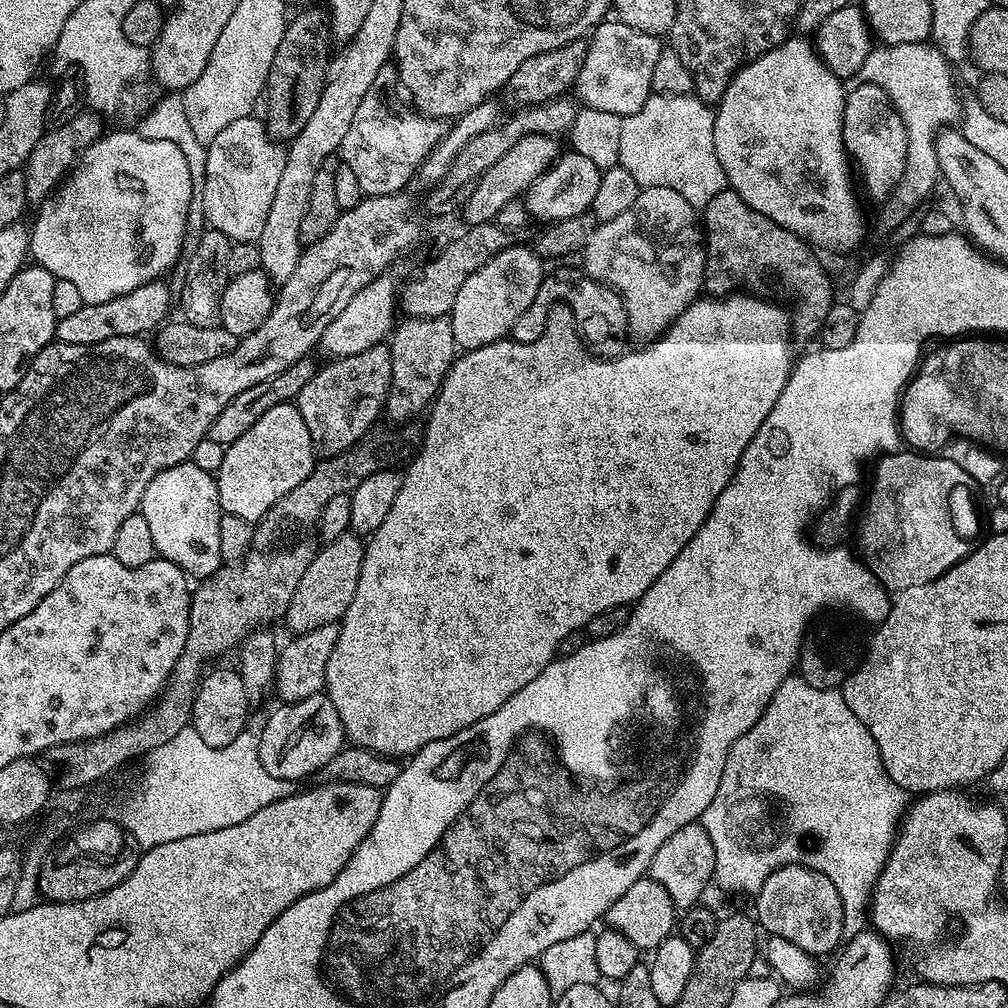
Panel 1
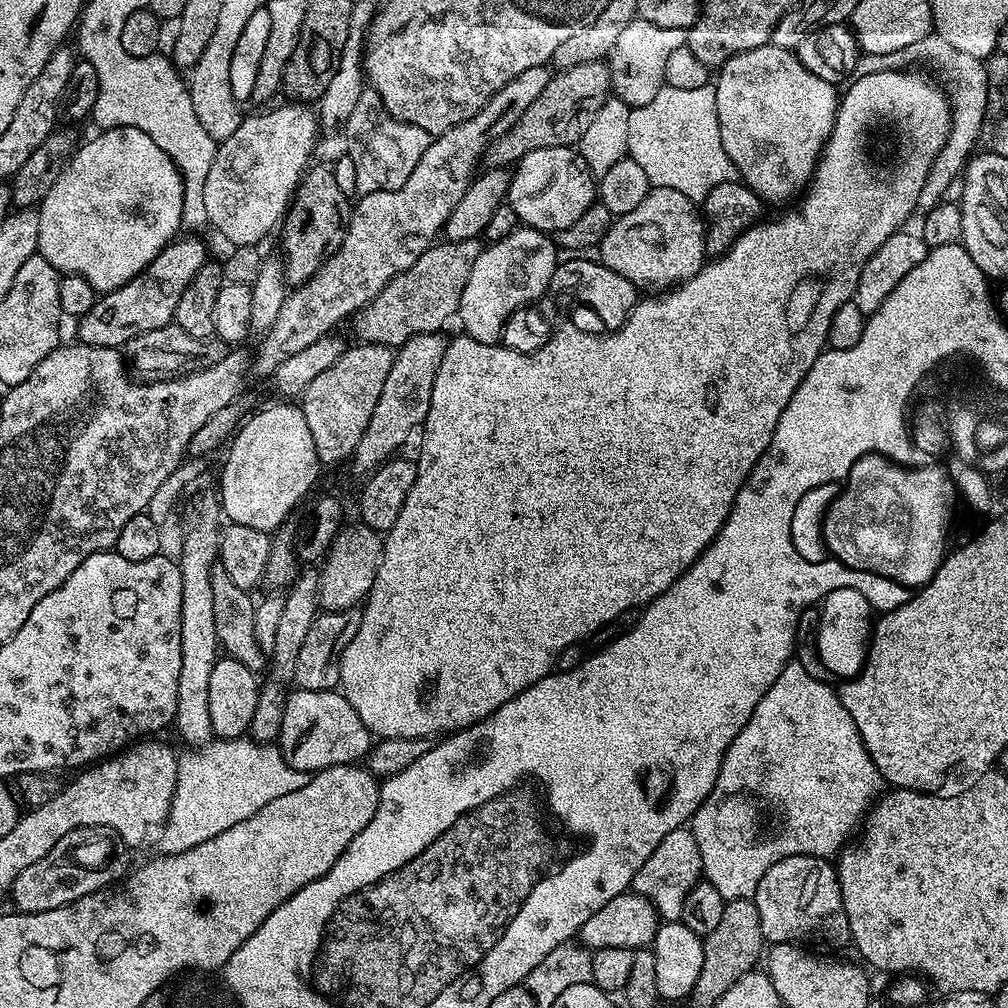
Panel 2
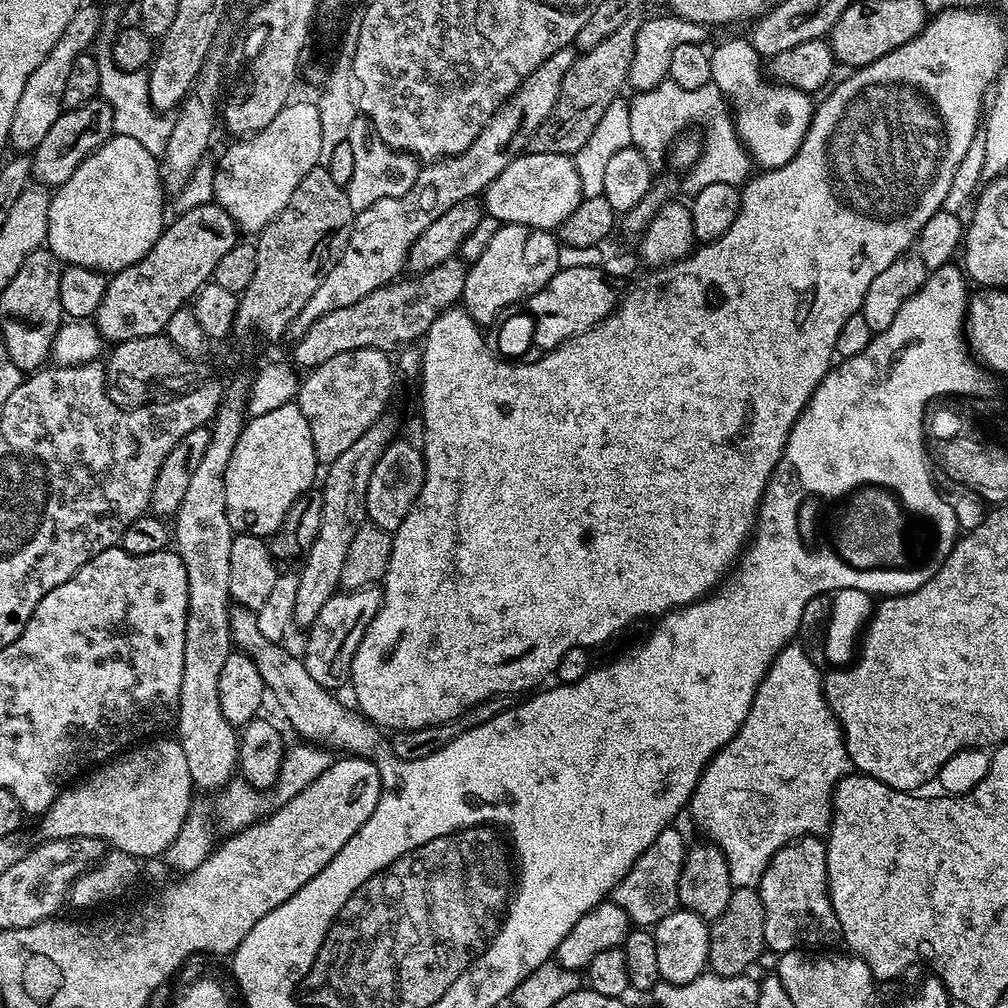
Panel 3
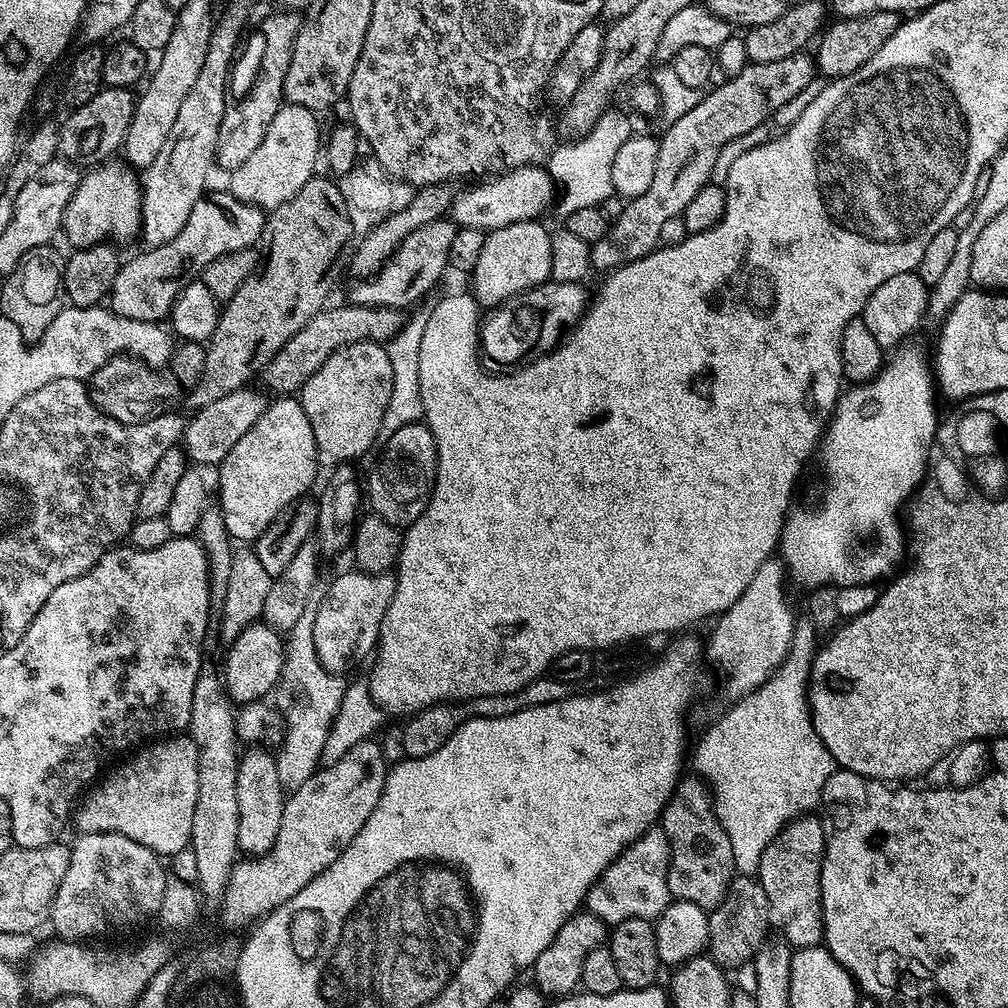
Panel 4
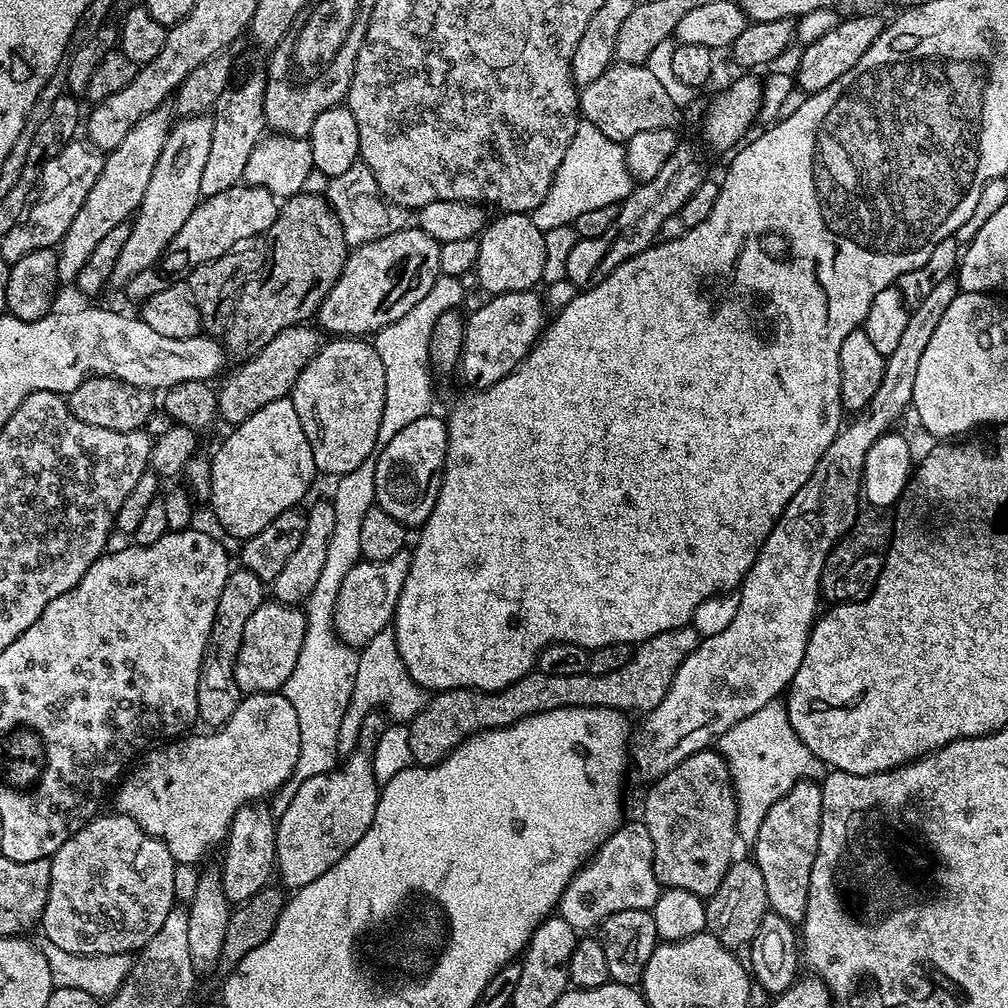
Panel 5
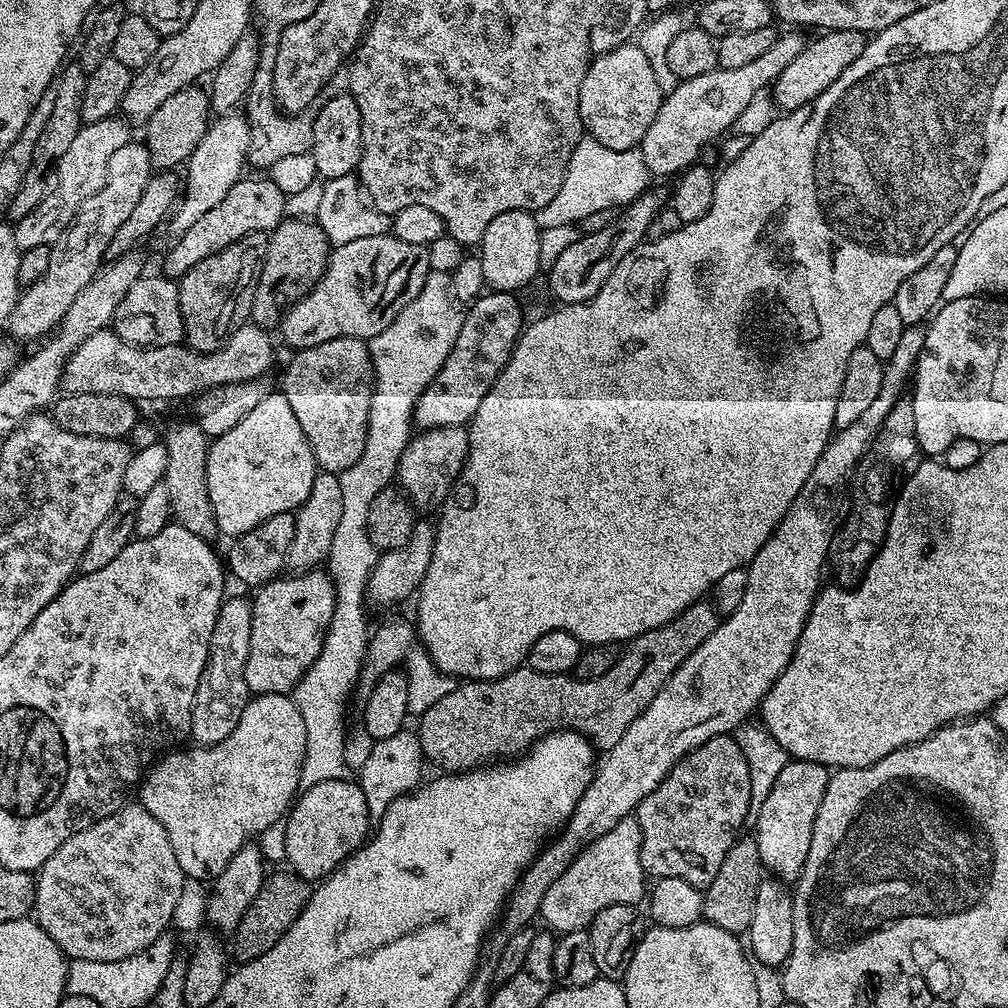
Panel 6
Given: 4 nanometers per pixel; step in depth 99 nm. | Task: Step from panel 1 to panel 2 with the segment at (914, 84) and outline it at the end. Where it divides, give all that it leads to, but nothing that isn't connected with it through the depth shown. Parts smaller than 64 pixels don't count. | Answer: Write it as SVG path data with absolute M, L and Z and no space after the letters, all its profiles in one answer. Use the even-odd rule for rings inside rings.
M933 32L922 38L913 45L904 46L900 50L891 51L890 54L857 55L855 64L848 73L851 81L858 78L866 78L869 74L876 74L891 71L903 71L920 64L928 66L939 74L945 83L944 92L953 110L953 125L951 134L941 147L940 153L936 155L933 165L928 173L927 182L924 184L923 192L919 196L917 209L921 213L926 213L934 206L943 201L943 196L949 188L952 180L959 177L968 159L973 153L973 146L977 142L986 112L989 111L988 105L988 82L986 64L980 60L965 54L954 48L946 39Z

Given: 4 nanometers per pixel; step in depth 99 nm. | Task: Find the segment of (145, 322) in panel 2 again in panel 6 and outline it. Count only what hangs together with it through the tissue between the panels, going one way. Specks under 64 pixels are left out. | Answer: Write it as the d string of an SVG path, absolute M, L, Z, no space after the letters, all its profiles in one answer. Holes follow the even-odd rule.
M241 178L214 206L214 210L202 214L190 230L186 230L183 236L175 241L176 245L164 256L163 275L169 278L179 278L188 273L190 266L198 266L202 258L210 258L210 254L218 254L218 250L226 250L234 242L238 242L251 232L271 233L272 229L279 226L286 219L286 194L278 190L276 183L271 178L264 180L248 180Z

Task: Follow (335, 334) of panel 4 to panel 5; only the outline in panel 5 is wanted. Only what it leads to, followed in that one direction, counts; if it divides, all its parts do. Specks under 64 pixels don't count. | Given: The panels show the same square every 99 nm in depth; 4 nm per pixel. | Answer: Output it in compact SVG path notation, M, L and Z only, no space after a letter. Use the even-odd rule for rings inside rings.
M307 323L295 324L282 330L282 334L274 334L274 338L262 346L257 356L243 361L240 369L224 385L219 385L216 406L221 421L224 419L228 426L241 424L250 418L250 414L262 410L262 406L270 406L270 402L283 400L291 393L298 374L314 358L322 343L321 333L315 327L308 327L312 326Z

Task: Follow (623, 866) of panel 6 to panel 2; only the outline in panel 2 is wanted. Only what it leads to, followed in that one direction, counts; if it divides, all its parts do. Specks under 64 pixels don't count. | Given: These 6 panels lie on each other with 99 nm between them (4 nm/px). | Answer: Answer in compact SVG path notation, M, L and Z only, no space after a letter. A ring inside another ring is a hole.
M691 827L670 830L670 834L666 834L666 838L658 842L654 854L650 854L646 862L642 862L642 870L634 874L631 891L649 900L655 906L656 915L661 921L676 922L682 914L682 902L686 902L686 894L690 894L694 885L701 883L703 870L702 854L698 854L698 842Z

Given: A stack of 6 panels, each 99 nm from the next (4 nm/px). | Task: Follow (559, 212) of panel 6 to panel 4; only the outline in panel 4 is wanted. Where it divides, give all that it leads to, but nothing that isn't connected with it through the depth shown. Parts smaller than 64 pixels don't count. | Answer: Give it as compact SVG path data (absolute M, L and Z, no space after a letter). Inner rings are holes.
M609 110L594 122L587 134L578 140L557 143L549 154L546 167L552 176L553 185L558 189L558 199L555 201L555 211L561 212L566 218L574 214L574 210L582 210L586 206L598 206L606 202L614 193L610 182L610 170L614 166L614 158L622 142L626 142L634 134L632 124L620 112Z

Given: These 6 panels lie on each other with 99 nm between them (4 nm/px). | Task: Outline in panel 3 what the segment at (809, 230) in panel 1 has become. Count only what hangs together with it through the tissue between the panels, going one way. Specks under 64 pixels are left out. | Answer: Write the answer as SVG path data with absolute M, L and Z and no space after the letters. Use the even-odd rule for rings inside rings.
M748 38L724 40L716 49L713 47L710 52L710 74L711 84L718 86L721 97L736 107L734 136L752 157L753 165L764 170L786 166L786 162L798 154L812 121L813 97L789 84L769 82L762 67L762 57L756 53Z

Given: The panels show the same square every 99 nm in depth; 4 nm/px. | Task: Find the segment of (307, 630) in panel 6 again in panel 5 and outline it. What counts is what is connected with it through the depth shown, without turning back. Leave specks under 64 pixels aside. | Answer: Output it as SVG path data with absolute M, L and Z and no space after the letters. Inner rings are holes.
M275 602L258 606L242 630L242 646L234 666L234 678L241 693L281 691L286 678L290 678L290 673L294 671L294 662L298 662L305 638L306 618L299 607Z

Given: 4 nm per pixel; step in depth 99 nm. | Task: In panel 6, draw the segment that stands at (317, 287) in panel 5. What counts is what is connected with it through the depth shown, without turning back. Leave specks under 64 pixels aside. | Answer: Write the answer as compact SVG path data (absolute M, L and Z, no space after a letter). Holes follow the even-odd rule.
M286 218L278 227L272 229L268 236L264 265L250 300L251 319L260 326L269 326L272 323L275 325L285 310L297 304L324 277L329 255L328 239L315 219Z

